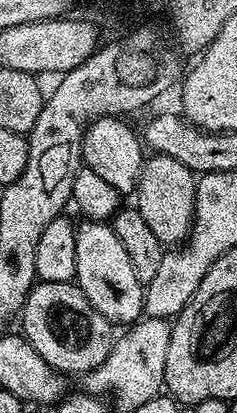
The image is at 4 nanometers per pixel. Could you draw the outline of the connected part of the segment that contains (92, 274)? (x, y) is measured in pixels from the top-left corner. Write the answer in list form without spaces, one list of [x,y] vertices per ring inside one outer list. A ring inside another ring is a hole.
[[[81,220],[76,225],[74,259],[75,284],[79,285],[86,299],[90,299],[98,315],[102,315],[116,327],[127,327],[140,320],[144,313],[146,287],[138,283],[138,278],[134,275],[134,266],[130,264],[130,255],[126,255],[126,247],[122,247],[118,235],[114,235],[111,224],[104,221]]]

